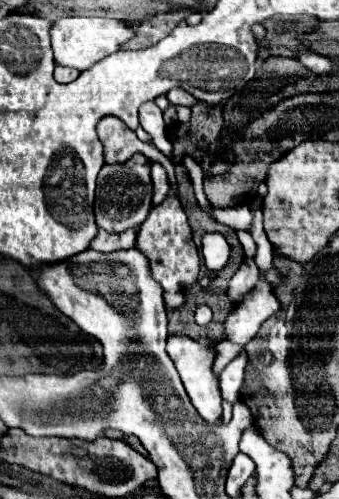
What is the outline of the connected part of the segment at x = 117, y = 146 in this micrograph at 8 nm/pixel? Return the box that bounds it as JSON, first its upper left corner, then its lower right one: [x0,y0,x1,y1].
[97,116,178,194]

